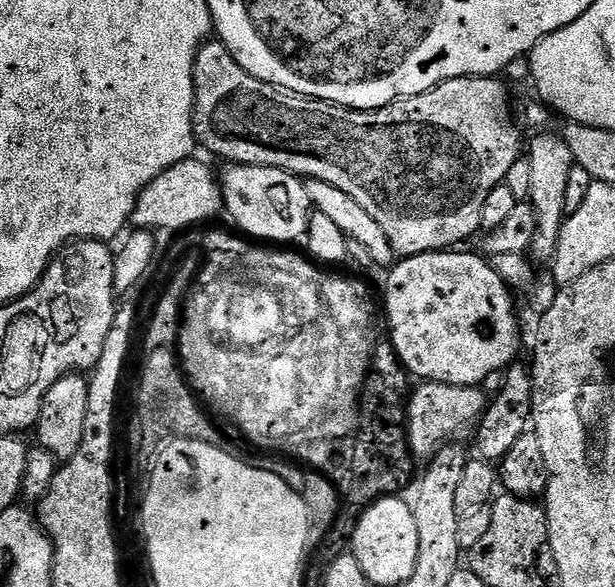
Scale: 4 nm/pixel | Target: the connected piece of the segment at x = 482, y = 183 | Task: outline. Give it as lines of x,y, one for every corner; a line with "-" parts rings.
206,41
204,45
197,48
193,66
193,138
200,146
202,143
211,154
226,159
224,161
226,164
242,163
256,167
274,167
305,179
327,181
327,185
335,185
335,189
343,189
343,193
347,193
347,197
352,197
383,229
387,241
391,241
394,256
408,257
422,255
428,251
444,251
464,244
461,243
464,239
469,239
476,231
482,230
483,201
487,201
487,193
491,193
491,189
502,186
507,173
511,173
511,165
515,165
515,161
522,158
523,139
521,143
521,135
517,132
518,124
516,122
513,124
509,120
509,91
500,83
501,81
497,77
468,75
443,81
427,93
419,93
406,99
396,99
394,103
388,103
379,109
354,111
351,107
339,107
335,103
324,103
321,99
308,99
305,95
295,95
292,91
283,91
279,87
272,87
270,83
259,81
241,68
239,61
231,57
224,43

